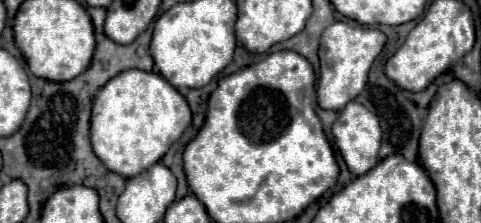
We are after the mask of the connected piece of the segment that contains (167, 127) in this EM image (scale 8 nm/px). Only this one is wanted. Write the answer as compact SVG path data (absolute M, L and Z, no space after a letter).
M128 69L112 77L94 97L90 119L92 151L106 169L126 179L136 177L166 155L190 121L192 113L186 99L164 77L142 69Z

